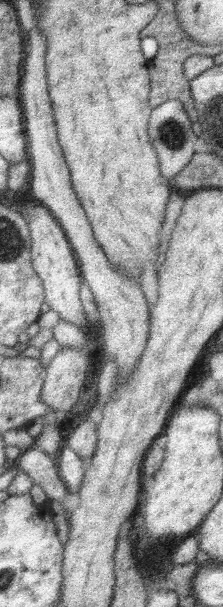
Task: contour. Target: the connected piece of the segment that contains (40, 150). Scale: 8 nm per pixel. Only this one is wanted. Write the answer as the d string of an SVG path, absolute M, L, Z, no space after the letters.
M37 25L25 33L25 47L29 51L23 53L21 63L21 85L17 99L21 101L23 109L23 125L25 125L25 141L27 141L27 157L31 163L31 183L29 191L33 195L33 201L43 203L49 213L57 219L57 223L63 227L65 237L69 245L75 251L81 277L89 285L95 305L97 305L97 317L99 325L103 329L103 361L111 361L117 365L115 371L115 381L125 383L127 379L133 377L135 367L147 347L149 339L149 305L145 301L145 293L139 287L137 281L131 281L125 277L111 261L107 261L107 255L95 241L91 223L85 215L85 209L81 207L81 201L77 199L77 193L73 191L71 185L71 175L63 159L63 149L57 139L57 127L55 127L55 117L53 117L53 105L49 101L49 89L47 89L47 69L45 69L45 39L39 33Z

